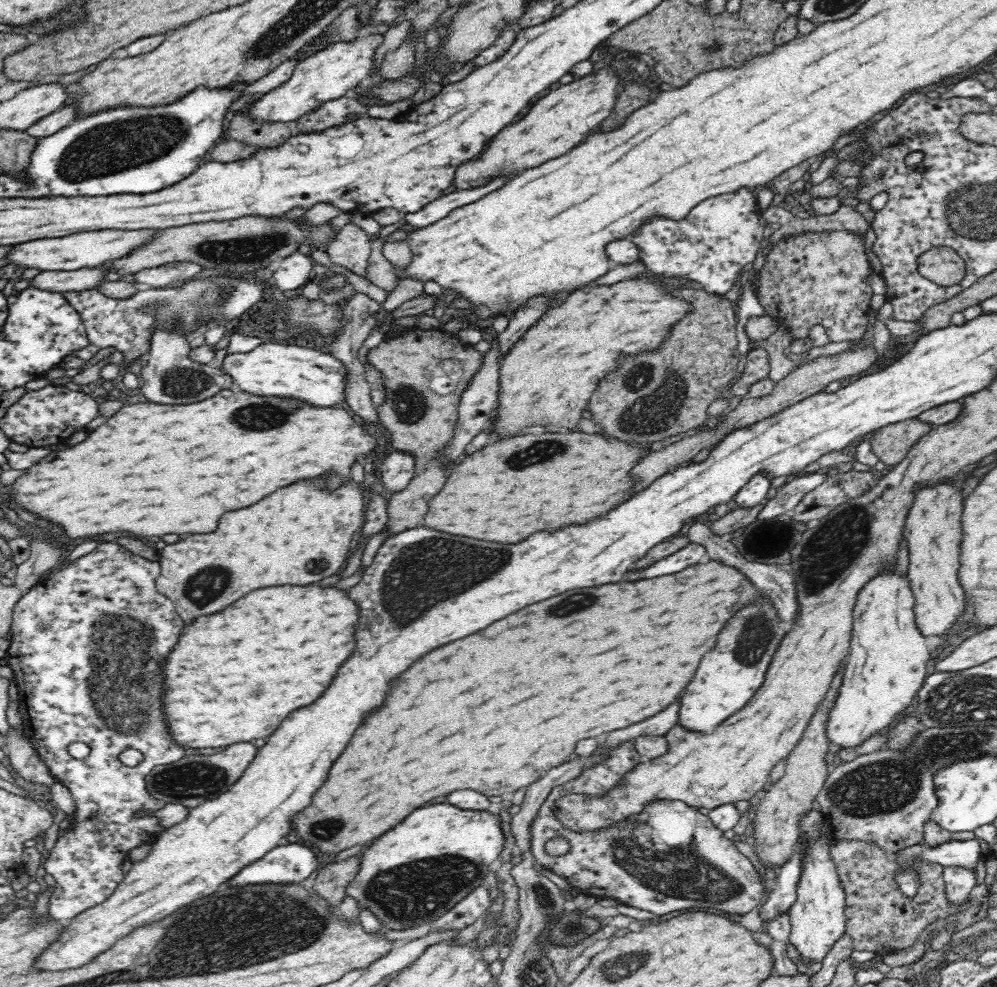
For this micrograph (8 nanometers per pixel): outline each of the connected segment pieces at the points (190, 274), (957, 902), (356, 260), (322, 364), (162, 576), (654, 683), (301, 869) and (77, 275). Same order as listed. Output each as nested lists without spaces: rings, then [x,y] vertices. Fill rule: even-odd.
[[[178,261],[140,270],[133,277],[135,282],[141,283],[143,287],[163,289],[170,284],[194,278],[201,268],[202,266],[193,262]]]
[[[946,866],[943,868],[947,900],[951,906],[962,906],[969,901],[970,892],[977,886],[978,878],[975,870]]]
[[[348,223],[341,228],[327,246],[332,262],[344,266],[354,274],[367,279],[366,267],[370,256],[370,235],[357,225]]]
[[[275,342],[275,343],[262,343],[260,346],[256,346],[254,350],[250,350],[250,352],[236,352],[236,354],[227,354],[225,359],[223,360],[223,364],[221,370],[226,371],[228,375],[232,376],[233,384],[236,389],[239,389],[243,392],[253,394],[255,396],[264,396],[264,397],[284,397],[284,399],[296,399],[296,400],[304,400],[304,402],[308,402],[308,404],[312,404],[312,406],[336,406],[336,404],[342,404],[344,400],[346,400],[346,390],[344,390],[344,380],[346,380],[346,365],[342,364],[342,361],[338,358],[334,358],[330,353],[324,354],[324,351],[316,348],[313,345],[303,345],[303,344],[287,344],[286,342]]]
[[[324,478],[320,480],[308,480],[308,482],[296,482],[296,484],[290,484],[288,488],[282,488],[282,490],[276,490],[272,496],[266,496],[264,500],[260,500],[260,504],[252,504],[252,508],[240,508],[240,510],[234,510],[234,512],[228,512],[220,518],[220,524],[218,524],[218,530],[216,532],[210,532],[210,534],[192,534],[176,544],[170,544],[159,552],[159,559],[161,573],[156,577],[155,585],[160,594],[167,596],[174,603],[177,613],[181,616],[184,622],[192,622],[194,618],[198,616],[206,616],[206,614],[216,614],[220,610],[224,610],[226,606],[230,606],[232,602],[236,602],[238,598],[246,596],[248,592],[256,590],[256,588],[266,588],[266,586],[282,586],[282,584],[296,584],[296,586],[306,586],[310,582],[318,582],[326,576],[332,576],[342,564],[344,560],[347,560],[348,550],[350,550],[350,544],[352,538],[354,538],[354,532],[362,529],[364,512],[364,491],[361,484],[358,485],[352,480],[348,480],[346,484],[342,484],[340,488],[336,490],[328,490],[324,486]]]
[[[708,562],[708,564],[696,564],[682,572],[676,572],[672,576],[660,576],[652,580],[640,580],[640,582],[618,582],[618,584],[602,584],[598,588],[576,588],[570,592],[564,592],[560,596],[554,596],[550,600],[544,600],[540,604],[532,604],[516,614],[510,614],[492,626],[484,628],[482,632],[468,636],[464,640],[456,640],[452,644],[446,644],[442,648],[432,650],[430,654],[422,656],[408,672],[400,674],[396,678],[396,684],[388,690],[388,696],[376,712],[370,712],[364,720],[364,724],[356,730],[356,736],[352,736],[348,748],[344,754],[334,762],[334,766],[328,772],[328,780],[320,790],[316,790],[316,796],[312,796],[312,804],[304,808],[304,812],[296,814],[296,820],[292,820],[296,834],[302,842],[310,840],[310,848],[326,854],[334,854],[340,850],[346,850],[356,844],[370,842],[378,838],[380,834],[388,832],[392,826],[400,824],[412,810],[422,806],[424,802],[430,802],[438,796],[448,796],[454,790],[460,788],[472,788],[476,792],[484,792],[484,796],[502,796],[506,792],[516,792],[522,786],[528,786],[536,780],[540,780],[550,768],[562,764],[576,748],[576,742],[582,738],[594,738],[602,732],[612,732],[616,728],[626,728],[628,724],[642,722],[644,718],[650,718],[664,710],[668,704],[676,700],[676,696],[686,688],[686,684],[692,680],[702,656],[714,648],[716,634],[726,626],[728,618],[742,606],[756,602],[760,596],[754,588],[754,584],[740,574],[732,566],[724,566],[720,562]],[[342,824],[348,824],[348,830],[344,830]]]
[[[278,846],[236,873],[228,887],[309,883],[320,867],[308,846]]]
[[[80,268],[71,271],[40,271],[29,286],[32,288],[42,288],[48,292],[72,292],[94,289],[104,280],[104,275],[112,270],[107,268]]]

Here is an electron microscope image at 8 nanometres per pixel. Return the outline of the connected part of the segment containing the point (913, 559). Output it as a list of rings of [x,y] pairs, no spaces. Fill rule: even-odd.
[[[936,484],[918,487],[915,500],[909,508],[904,524],[904,538],[910,546],[908,582],[914,595],[916,627],[926,636],[942,636],[955,627],[955,622],[966,608],[964,590],[958,584],[960,568],[960,542],[962,542],[962,494],[958,486]],[[956,490],[956,492],[952,492]]]

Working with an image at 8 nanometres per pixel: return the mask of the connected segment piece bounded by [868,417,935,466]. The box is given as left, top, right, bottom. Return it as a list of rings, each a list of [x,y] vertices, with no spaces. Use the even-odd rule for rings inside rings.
[[[918,418],[888,424],[868,436],[872,452],[885,465],[894,466],[904,460],[911,448],[935,426]]]

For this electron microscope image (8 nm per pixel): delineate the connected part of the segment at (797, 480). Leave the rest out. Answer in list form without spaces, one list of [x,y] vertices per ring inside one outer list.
[[[815,472],[791,477],[788,482],[777,489],[774,498],[768,499],[765,507],[759,512],[757,520],[774,518],[778,514],[792,510],[808,492],[812,492],[826,480],[826,474],[827,472],[825,474]]]

